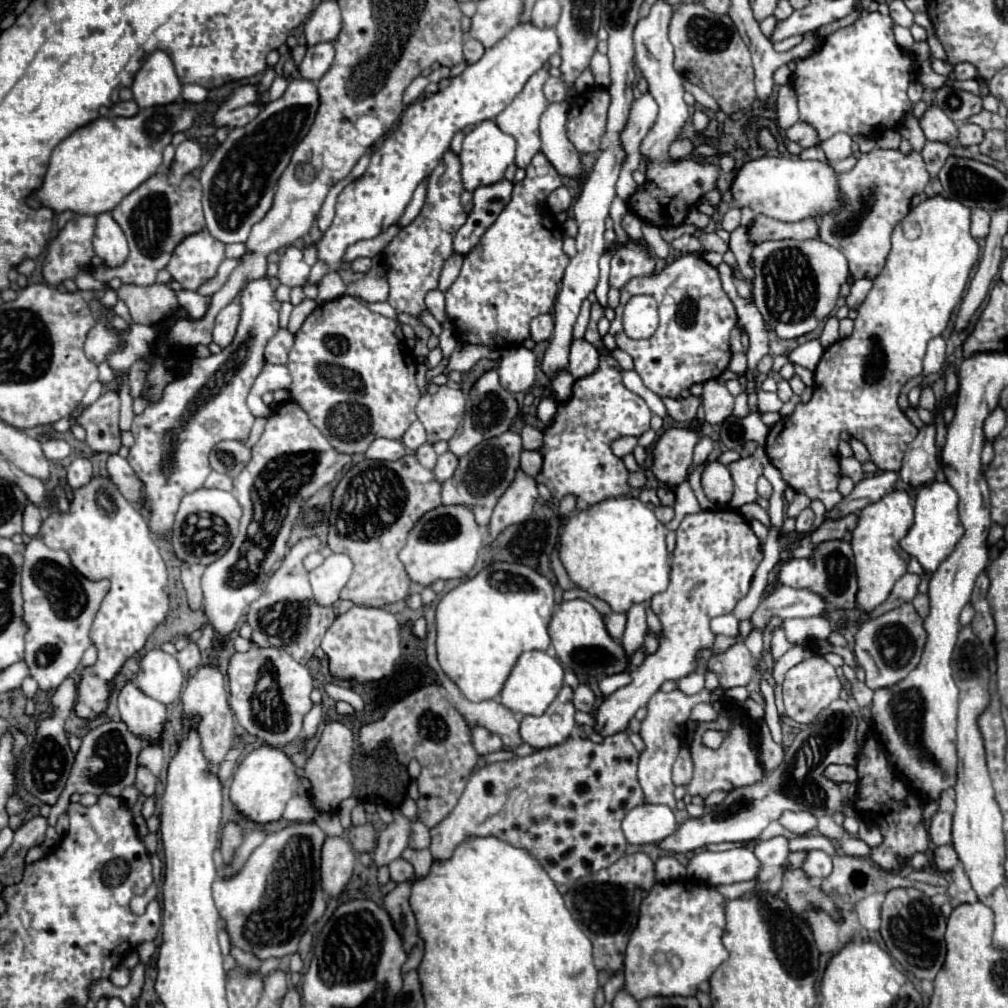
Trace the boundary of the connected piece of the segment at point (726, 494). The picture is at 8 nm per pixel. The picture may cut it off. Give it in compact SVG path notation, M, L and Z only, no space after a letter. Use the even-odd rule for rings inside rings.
M718 460L708 462L704 474L702 474L702 488L704 494L714 502L714 504L728 504L732 498L732 476L728 466L720 464Z

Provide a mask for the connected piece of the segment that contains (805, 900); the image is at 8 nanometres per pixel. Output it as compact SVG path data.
M792 852L788 856L790 862L790 870L784 872L784 886L778 892L778 896L792 908L792 912L796 914L804 914L804 910L812 904L812 906L820 906L824 908L830 916L836 916L836 908L830 896L826 896L818 886L814 886L802 872L802 862L804 862L804 852Z

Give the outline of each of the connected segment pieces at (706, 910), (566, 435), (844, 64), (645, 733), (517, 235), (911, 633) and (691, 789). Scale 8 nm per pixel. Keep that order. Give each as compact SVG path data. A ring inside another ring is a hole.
M694 880L654 884L640 904L640 918L626 948L624 990L634 1000L648 996L694 996L700 982L728 958L722 944L724 896Z
M612 356L600 358L600 368L592 376L586 376L574 382L572 398L566 404L558 406L554 424L544 430L544 446L540 448L544 464L540 474L536 476L536 482L546 484L546 488L556 500L564 498L566 494L576 494L578 510L586 510L590 504L626 494L630 490L626 482L628 470L624 468L624 462L612 454L610 444L622 436L628 436L628 434L640 436L642 432L646 432L650 428L650 416L652 412L646 406L646 402L622 386L622 374L616 360Z
M862 10L862 16L852 26L830 34L820 46L822 48L814 54L798 62L792 78L800 106L800 120L810 122L818 130L820 140L828 140L838 132L846 132L850 136L882 136L886 130L898 128L912 108L906 90L914 76L914 58L896 44L892 18L882 16L880 12Z
M706 689L698 694L686 696L680 690L674 692L662 692L658 690L650 702L648 702L648 716L642 720L642 728L640 728L640 736L646 744L646 750L640 754L640 764L638 764L638 780L640 786L644 790L646 802L648 804L666 804L672 810L676 808L676 800L674 800L674 784L672 784L672 764L676 760L676 754L680 750L680 732L682 732L682 724L686 724L690 710L696 704L710 702L711 693Z
M542 152L534 156L530 166L526 168L526 178L514 184L512 200L502 210L498 220L486 230L480 238L480 244L466 254L464 266L456 282L448 288L446 296L446 314L456 326L456 338L462 344L482 344L482 346L514 346L522 344L530 336L530 320L538 314L548 314L554 306L556 294L560 290L560 280L570 258L562 250L562 232L560 226L554 222L556 218L548 212L546 198L552 190L562 186L560 174L554 166L546 160Z
M910 602L886 612L876 620L864 622L854 634L854 656L866 672L866 686L878 690L904 680L918 666L924 642L926 632L922 628L922 618Z
M740 706L724 708L722 712L716 714L714 722L700 722L696 732L694 732L694 740L690 744L690 752L692 752L692 762L694 762L694 776L688 782L688 786L686 786L690 796L706 798L708 794L712 794L716 790L732 792L734 788L752 786L754 782L760 782L762 776L764 776L762 774L764 770L762 770L760 754L758 754L758 736L756 736L756 730L750 724L750 718L746 716L746 710L740 708ZM712 726L718 728L718 730L724 730L728 734L718 750L708 750L700 742L704 730L708 730Z

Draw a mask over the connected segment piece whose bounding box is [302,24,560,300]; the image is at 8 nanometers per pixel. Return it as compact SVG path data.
M518 24L508 32L508 36L502 38L502 42L496 42L490 50L486 50L478 62L468 64L462 74L452 78L448 88L422 98L422 102L410 104L404 110L398 128L392 130L370 156L370 166L366 168L364 176L340 192L332 226L324 232L318 244L318 262L312 266L310 280L306 286L302 286L306 298L314 300L322 276L328 270L336 270L344 264L342 256L348 244L376 238L388 226L398 222L410 204L416 186L438 166L457 132L466 126L496 118L524 88L528 78L540 70L552 54L558 52L558 48L560 44L554 28Z

